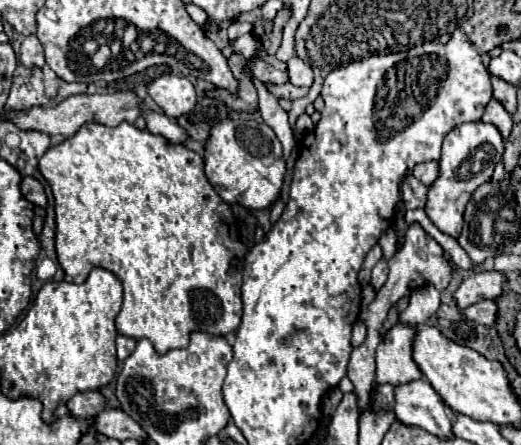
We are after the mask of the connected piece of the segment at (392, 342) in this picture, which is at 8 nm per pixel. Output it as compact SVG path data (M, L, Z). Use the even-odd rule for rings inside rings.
M392 326L376 348L376 384L408 384L422 378L422 370L412 362L412 334L416 326Z

